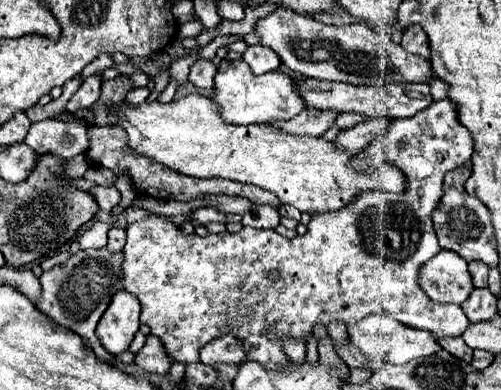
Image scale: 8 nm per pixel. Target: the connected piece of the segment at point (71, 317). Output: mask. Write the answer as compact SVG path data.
M106 248L100 250L80 250L78 254L70 256L66 264L54 266L52 270L44 272L40 276L42 294L36 302L38 310L52 318L56 324L80 334L96 352L96 356L104 362L112 362L112 356L106 352L104 346L100 346L100 340L96 336L96 324L104 310L108 308L112 296L122 290L122 252L112 254Z

